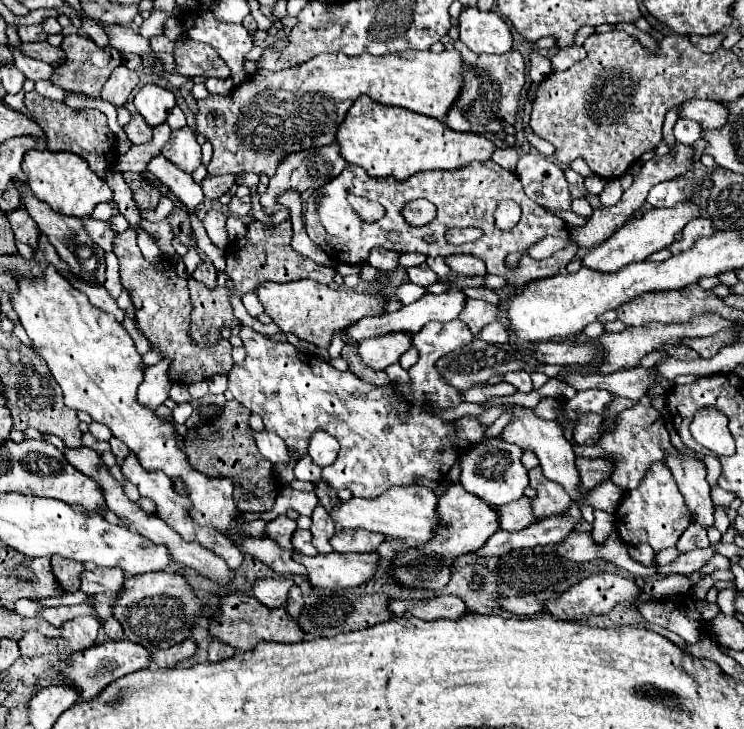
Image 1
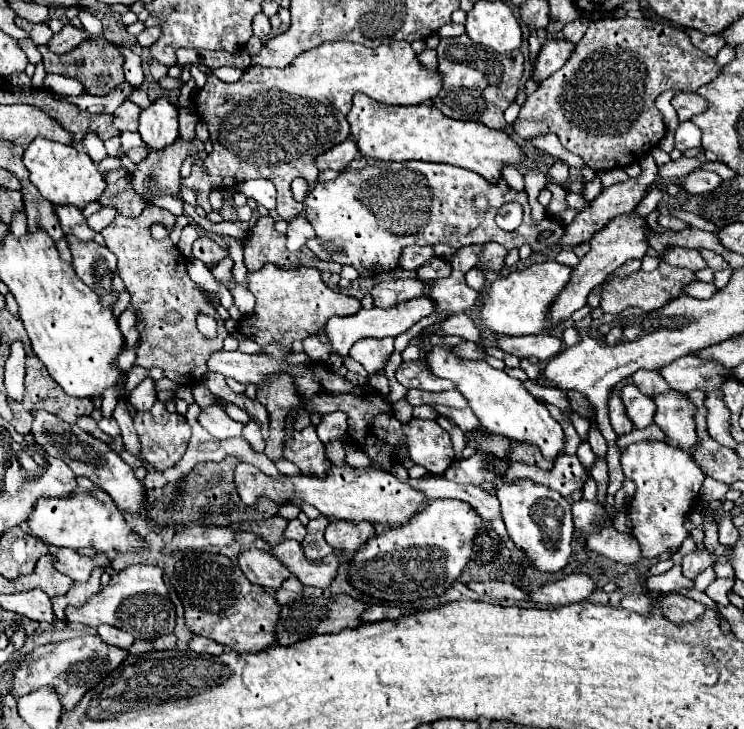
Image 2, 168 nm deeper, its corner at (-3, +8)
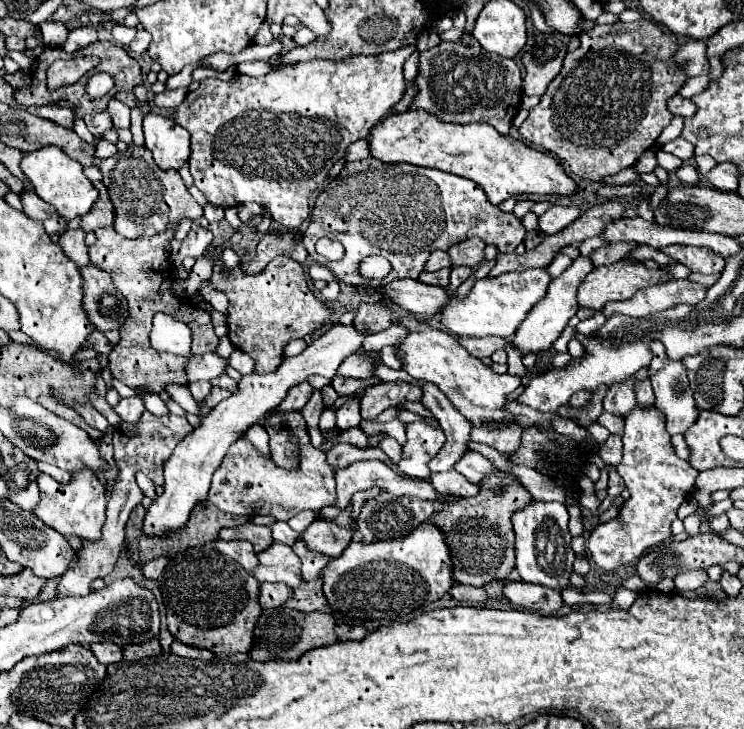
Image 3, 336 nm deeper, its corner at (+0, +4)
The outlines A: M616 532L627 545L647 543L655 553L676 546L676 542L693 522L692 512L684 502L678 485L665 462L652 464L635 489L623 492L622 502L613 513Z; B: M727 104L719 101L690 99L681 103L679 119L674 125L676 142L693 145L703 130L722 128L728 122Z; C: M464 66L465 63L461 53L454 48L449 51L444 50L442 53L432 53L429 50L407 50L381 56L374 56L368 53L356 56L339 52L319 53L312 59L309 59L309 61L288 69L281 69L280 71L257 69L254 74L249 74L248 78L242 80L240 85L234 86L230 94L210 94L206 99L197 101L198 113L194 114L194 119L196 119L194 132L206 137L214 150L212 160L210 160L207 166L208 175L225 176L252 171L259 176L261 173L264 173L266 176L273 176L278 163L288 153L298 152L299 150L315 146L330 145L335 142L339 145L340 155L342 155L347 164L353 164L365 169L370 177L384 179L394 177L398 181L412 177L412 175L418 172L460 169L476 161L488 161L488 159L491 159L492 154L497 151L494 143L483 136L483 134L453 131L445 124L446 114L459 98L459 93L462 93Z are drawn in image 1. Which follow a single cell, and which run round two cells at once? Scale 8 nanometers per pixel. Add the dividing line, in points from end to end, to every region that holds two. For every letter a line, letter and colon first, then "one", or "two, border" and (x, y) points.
A: one
B: two, border (679, 117), (685, 116), (695, 120), (703, 129)
C: two, border (444, 122), (408, 108), (379, 103), (364, 93), (347, 109), (335, 132), (335, 141)

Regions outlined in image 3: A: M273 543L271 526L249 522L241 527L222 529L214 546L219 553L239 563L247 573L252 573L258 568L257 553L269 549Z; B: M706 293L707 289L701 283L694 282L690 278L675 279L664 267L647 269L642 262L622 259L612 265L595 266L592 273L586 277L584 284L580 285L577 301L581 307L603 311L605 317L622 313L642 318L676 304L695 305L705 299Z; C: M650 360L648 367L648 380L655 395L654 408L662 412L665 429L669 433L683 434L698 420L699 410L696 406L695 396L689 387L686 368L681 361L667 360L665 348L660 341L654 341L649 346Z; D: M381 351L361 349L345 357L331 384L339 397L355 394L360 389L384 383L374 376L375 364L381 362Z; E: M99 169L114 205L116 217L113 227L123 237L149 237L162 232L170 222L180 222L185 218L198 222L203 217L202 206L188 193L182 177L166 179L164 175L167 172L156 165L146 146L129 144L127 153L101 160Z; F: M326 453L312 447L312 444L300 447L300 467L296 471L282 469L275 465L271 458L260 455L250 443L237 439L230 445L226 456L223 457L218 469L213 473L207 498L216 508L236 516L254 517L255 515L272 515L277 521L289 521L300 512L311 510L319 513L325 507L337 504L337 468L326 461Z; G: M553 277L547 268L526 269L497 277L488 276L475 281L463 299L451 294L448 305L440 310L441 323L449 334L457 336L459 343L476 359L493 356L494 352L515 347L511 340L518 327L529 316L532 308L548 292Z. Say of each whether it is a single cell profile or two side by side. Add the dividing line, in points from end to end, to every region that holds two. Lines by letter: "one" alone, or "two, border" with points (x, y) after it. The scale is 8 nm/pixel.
A: two, border (219, 540), (245, 540), (256, 553)
B: two, border (675, 279), (644, 287), (630, 298), (609, 301), (603, 310)
C: one
D: two, border (337, 375), (358, 378), (373, 376)
E: one
F: one
G: two, border (459, 338), (492, 335), (510, 340)

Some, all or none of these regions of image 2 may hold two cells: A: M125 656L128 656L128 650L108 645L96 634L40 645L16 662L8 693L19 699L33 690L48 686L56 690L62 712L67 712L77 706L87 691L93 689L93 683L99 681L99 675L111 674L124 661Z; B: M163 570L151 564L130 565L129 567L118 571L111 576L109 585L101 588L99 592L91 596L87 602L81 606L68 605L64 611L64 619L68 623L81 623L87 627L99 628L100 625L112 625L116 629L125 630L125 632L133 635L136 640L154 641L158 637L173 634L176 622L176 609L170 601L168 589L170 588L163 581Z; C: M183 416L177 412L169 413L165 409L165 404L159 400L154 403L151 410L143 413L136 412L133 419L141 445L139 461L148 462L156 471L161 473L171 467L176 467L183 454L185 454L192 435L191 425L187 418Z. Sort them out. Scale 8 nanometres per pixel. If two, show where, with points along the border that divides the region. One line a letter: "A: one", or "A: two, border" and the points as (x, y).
A: one
B: one
C: one

